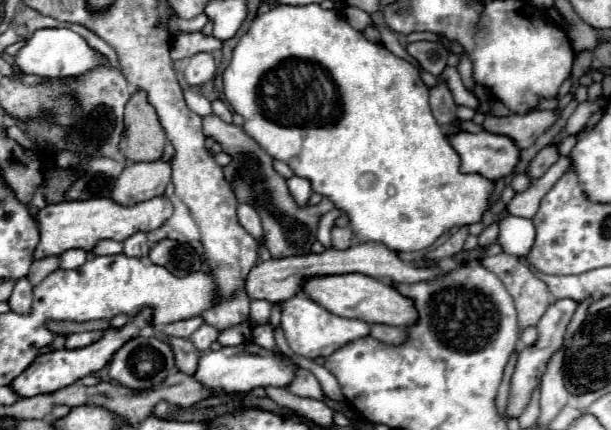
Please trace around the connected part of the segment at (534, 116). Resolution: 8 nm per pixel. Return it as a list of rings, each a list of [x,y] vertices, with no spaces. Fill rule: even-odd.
[[[543,109],[531,111],[527,115],[509,115],[509,117],[495,117],[487,115],[483,127],[489,133],[509,135],[519,149],[527,149],[535,143],[539,135],[543,135],[555,121],[559,119],[557,109]]]

